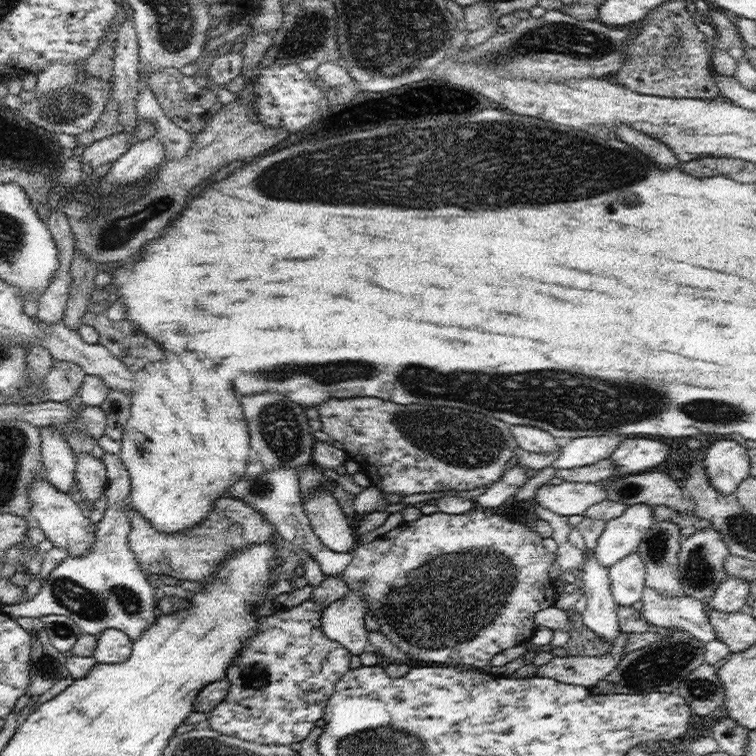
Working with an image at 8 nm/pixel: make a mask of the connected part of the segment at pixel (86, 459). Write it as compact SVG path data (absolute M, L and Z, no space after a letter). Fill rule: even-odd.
M79 454L75 464L75 480L79 488L78 501L94 503L102 496L107 482L107 470L102 459L93 454Z

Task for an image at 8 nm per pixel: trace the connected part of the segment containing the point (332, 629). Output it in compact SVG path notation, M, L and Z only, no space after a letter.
M349 590L344 598L332 601L332 604L323 609L322 632L352 654L358 655L370 648L369 631L364 620L364 615L368 612L367 602L361 591Z

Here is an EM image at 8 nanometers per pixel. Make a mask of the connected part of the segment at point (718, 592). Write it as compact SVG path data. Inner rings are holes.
M730 575L715 590L709 606L720 612L739 611L746 604L749 590L749 582L744 577Z

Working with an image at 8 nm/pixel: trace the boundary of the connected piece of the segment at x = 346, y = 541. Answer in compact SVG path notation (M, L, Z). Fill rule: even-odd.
M331 489L312 491L303 504L312 530L326 548L337 553L351 551L356 546L355 525L348 524Z

